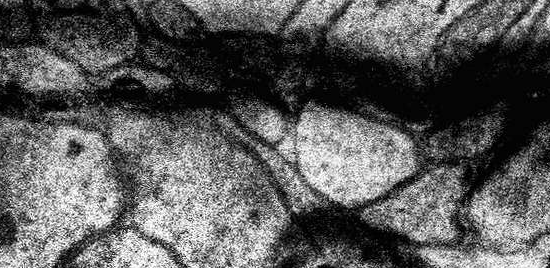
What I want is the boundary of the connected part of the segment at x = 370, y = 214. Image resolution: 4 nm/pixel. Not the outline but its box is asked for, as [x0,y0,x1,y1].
[358,161,469,248]

